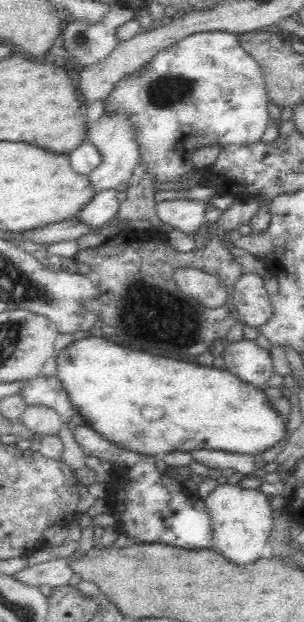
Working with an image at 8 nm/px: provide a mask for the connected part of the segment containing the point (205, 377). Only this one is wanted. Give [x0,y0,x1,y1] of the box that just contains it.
[55,337,287,457]

